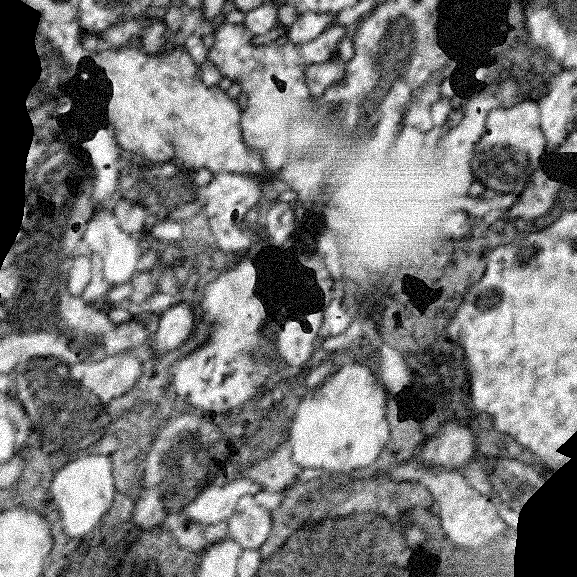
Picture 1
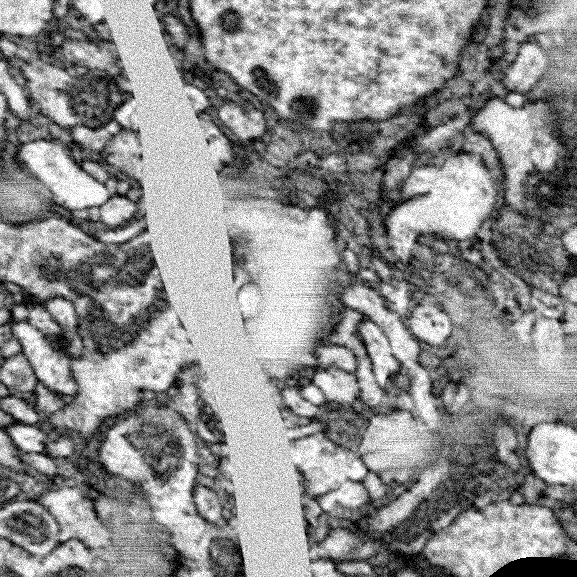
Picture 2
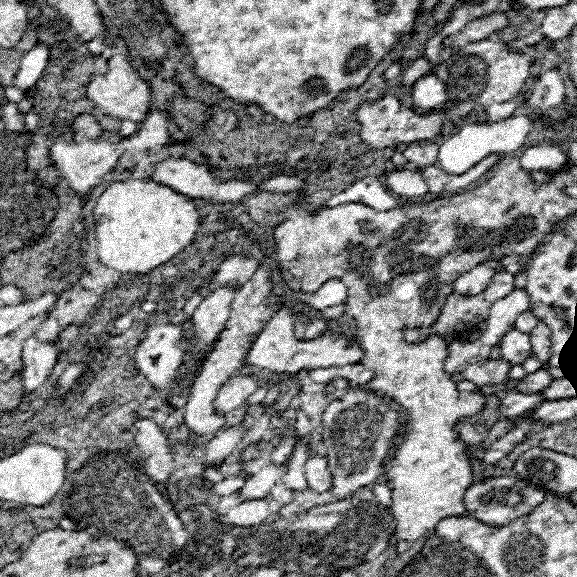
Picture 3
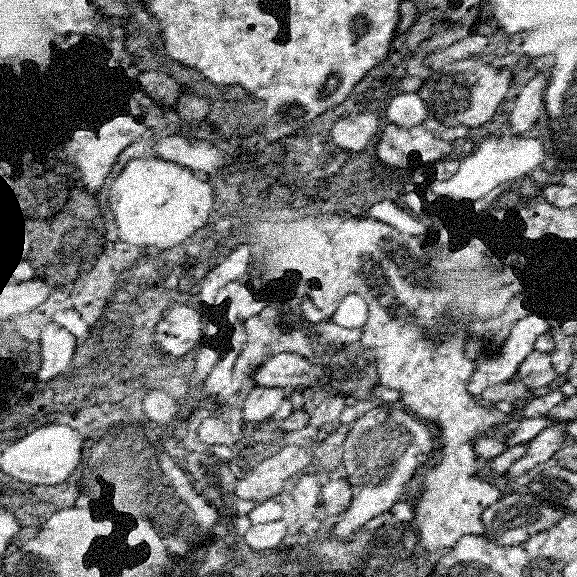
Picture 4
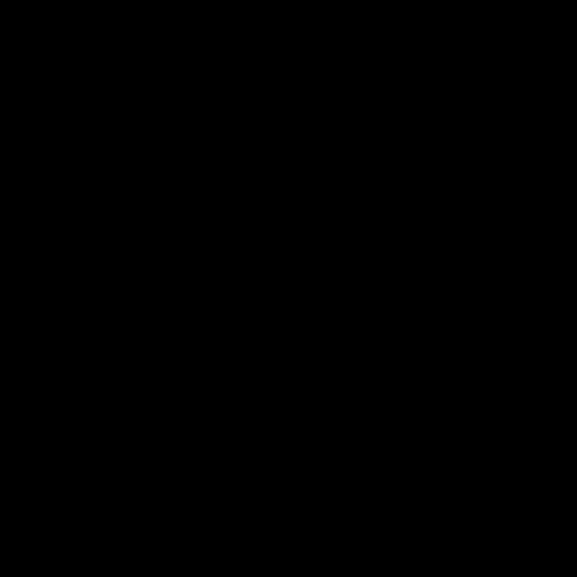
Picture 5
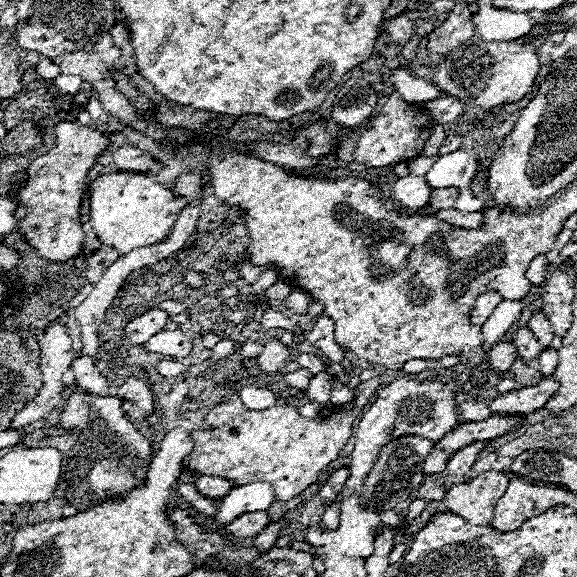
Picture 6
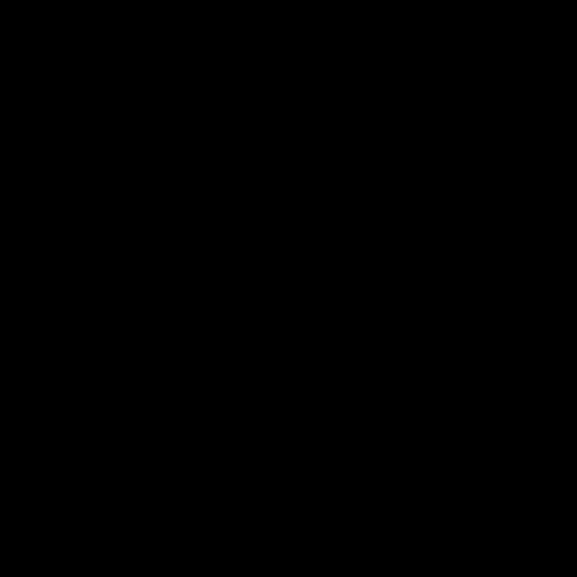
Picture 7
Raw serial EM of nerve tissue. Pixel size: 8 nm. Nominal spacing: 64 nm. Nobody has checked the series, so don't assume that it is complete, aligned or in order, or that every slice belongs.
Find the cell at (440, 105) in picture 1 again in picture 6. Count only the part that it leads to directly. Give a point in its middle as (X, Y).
(459, 169)

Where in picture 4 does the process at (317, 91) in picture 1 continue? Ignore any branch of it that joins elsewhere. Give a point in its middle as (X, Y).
(486, 308)

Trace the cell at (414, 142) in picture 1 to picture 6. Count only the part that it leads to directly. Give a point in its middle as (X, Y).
(412, 192)

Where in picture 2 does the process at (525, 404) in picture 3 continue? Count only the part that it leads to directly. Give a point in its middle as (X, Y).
(32, 440)

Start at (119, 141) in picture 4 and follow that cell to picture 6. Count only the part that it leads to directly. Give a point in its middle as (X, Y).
(50, 200)

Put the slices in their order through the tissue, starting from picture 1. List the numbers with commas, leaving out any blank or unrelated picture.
1, 3, 4, 2, 6

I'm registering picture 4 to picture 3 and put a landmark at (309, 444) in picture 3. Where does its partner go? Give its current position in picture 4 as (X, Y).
(330, 464)

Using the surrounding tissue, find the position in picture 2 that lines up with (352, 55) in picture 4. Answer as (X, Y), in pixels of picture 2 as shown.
(237, 48)

